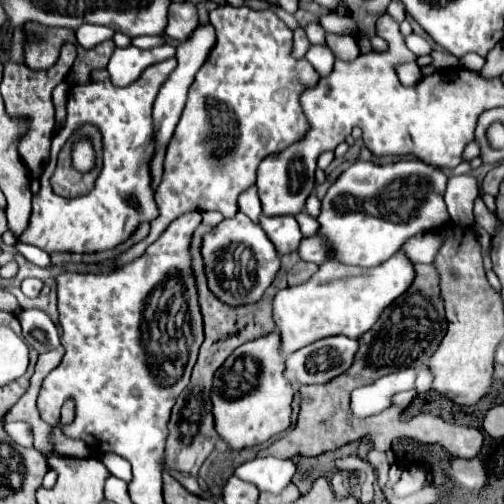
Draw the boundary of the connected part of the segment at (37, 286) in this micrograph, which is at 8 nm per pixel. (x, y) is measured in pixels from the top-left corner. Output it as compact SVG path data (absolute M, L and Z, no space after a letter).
M25 279L21 283L21 291L27 295L27 297L37 297L39 291L41 291L43 283L39 283L39 279Z

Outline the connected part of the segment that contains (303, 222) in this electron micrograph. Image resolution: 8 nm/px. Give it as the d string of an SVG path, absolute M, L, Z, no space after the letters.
M301 211L301 213L297 213L295 217L297 217L299 225L301 225L301 233L303 233L303 237L311 237L311 235L317 233L317 223L315 223L315 219L313 219L311 215L307 215L305 211Z

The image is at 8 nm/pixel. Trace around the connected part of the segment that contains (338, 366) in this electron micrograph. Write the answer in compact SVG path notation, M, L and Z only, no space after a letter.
M343 335L325 337L289 355L285 367L289 369L293 379L301 385L327 383L329 379L341 375L341 371L349 369L355 351L357 351L355 339Z

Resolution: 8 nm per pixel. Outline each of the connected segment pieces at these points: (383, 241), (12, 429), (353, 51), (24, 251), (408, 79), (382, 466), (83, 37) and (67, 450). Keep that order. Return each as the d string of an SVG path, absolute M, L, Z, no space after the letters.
M397 161L393 165L353 163L339 175L321 201L317 223L321 225L319 235L325 239L329 259L341 265L377 267L399 251L409 237L443 227L449 221L443 201L445 185L445 173L423 161Z
M14 422L13 424L6 423L6 430L8 435L14 442L25 447L33 445L33 436L29 430L29 425L23 422Z
M327 33L327 47L335 53L335 59L341 61L353 61L359 57L359 45L357 45L357 35L347 33L347 35L337 35L337 33Z
M18 242L15 247L21 255L35 265L48 267L51 264L49 254L36 246Z
M405 63L405 65L401 65L397 71L399 71L399 79L401 79L403 83L407 83L407 85L413 85L413 83L417 83L417 81L423 77L417 63L409 63L409 65Z
M374 448L370 450L371 455L369 455L369 461L375 467L378 474L378 485L381 481L385 481L385 489L391 489L391 493L393 493L393 487L388 487L386 484L388 482L388 472L387 469L390 469L390 465L386 458L386 454L384 452L380 452L378 449Z
M93 23L81 25L81 27L75 31L77 41L79 41L79 45L83 45L83 47L95 47L95 45L99 45L99 43L105 41L105 39L111 39L113 33L115 33L115 31L113 31L111 27L93 25Z
M53 427L53 439L55 439L55 449L65 455L65 457L87 457L89 449L83 441L77 439L69 439L61 427Z

